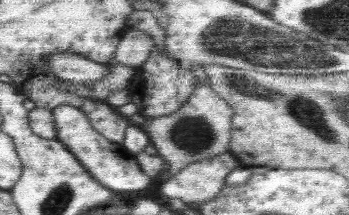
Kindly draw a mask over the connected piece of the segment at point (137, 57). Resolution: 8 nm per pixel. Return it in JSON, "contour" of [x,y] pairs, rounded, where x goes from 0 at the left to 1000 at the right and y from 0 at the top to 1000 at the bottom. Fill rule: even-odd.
{"contour":[[[367,135],[332,214],[327,284],[390,326],[430,265],[441,209],[441,181],[418,144]]]}

